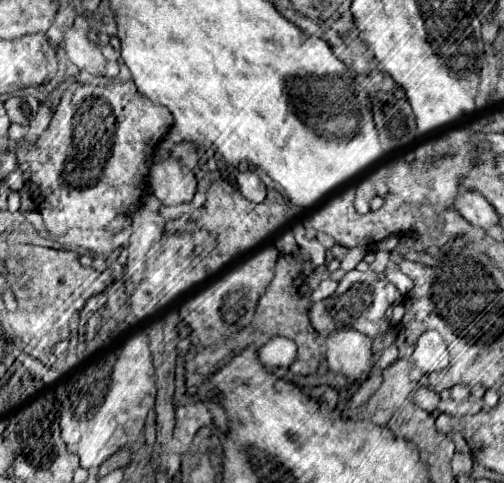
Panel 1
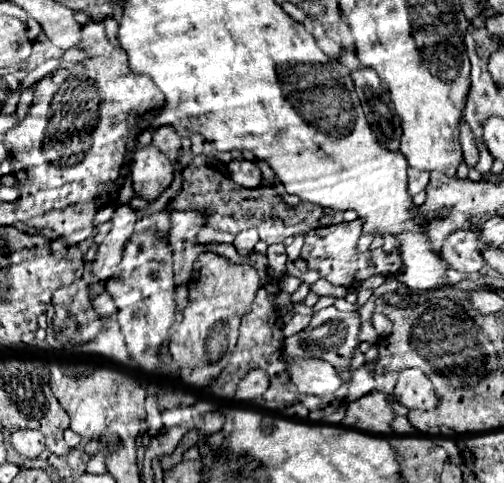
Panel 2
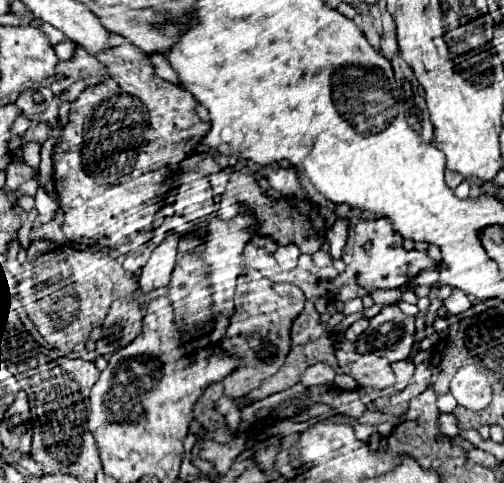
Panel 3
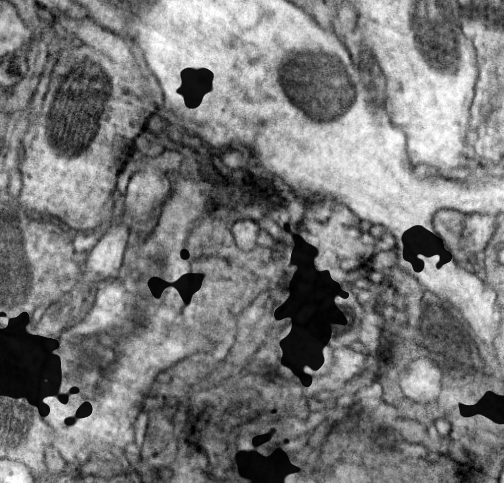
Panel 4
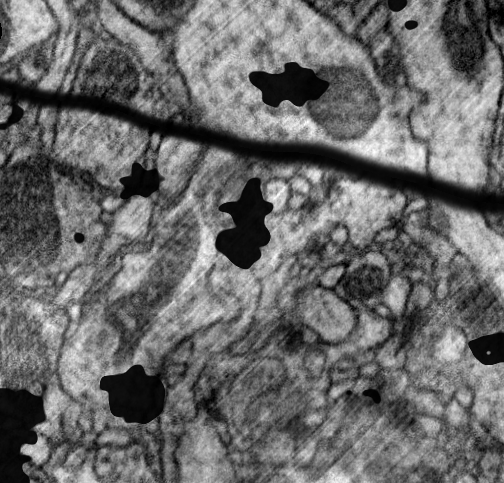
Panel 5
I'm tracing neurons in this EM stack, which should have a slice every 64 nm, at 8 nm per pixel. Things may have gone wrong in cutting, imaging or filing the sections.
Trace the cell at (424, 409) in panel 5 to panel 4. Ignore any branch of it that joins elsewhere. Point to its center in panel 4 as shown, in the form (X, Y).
(413, 432)

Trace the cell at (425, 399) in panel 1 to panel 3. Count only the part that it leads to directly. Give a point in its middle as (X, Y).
(447, 424)

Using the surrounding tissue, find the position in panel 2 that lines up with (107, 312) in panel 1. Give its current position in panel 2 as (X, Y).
(75, 304)

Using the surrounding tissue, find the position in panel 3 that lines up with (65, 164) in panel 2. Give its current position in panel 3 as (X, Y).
(105, 181)

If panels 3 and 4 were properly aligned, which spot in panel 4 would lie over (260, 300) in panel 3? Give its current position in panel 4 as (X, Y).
(214, 278)

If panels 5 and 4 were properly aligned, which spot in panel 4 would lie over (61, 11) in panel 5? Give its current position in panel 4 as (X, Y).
(32, 20)

